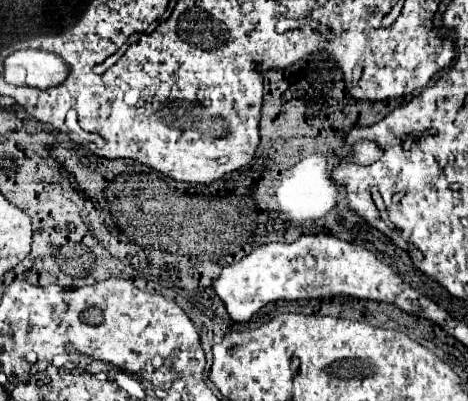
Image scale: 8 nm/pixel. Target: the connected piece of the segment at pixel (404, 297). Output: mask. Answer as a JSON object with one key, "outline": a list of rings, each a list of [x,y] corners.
{"outline":[[[302,235],[300,239],[296,239],[294,243],[266,243],[266,245],[258,245],[254,247],[242,261],[238,261],[236,265],[228,265],[222,269],[220,277],[212,283],[212,289],[216,291],[216,295],[224,301],[228,315],[232,317],[232,321],[236,323],[244,323],[250,321],[250,317],[254,313],[258,313],[258,309],[262,309],[268,303],[274,301],[300,301],[300,299],[316,299],[316,297],[336,297],[336,295],[348,295],[348,297],[356,297],[356,299],[372,299],[372,301],[386,301],[386,303],[394,303],[396,307],[400,307],[402,311],[416,315],[416,317],[424,317],[436,325],[446,325],[448,321],[448,313],[444,311],[442,305],[438,305],[436,301],[432,303],[428,297],[420,295],[418,291],[414,291],[412,287],[408,287],[388,265],[380,263],[368,249],[346,243],[334,235]]]}

